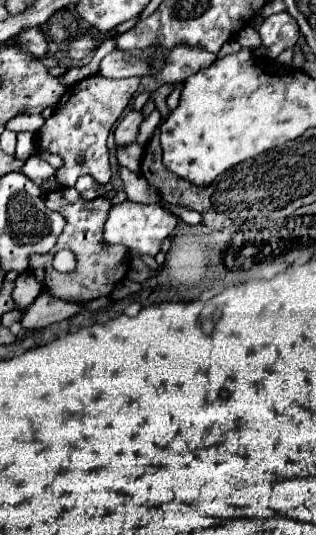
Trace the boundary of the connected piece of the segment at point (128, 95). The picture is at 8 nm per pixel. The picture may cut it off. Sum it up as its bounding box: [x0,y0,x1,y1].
[36,74,140,187]

